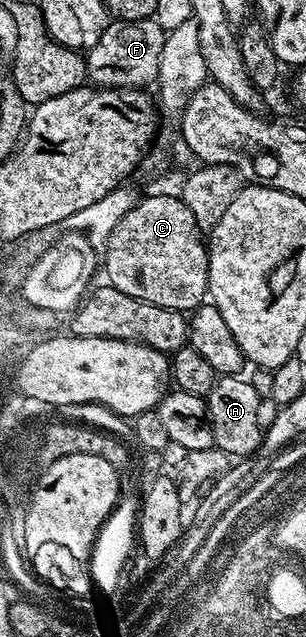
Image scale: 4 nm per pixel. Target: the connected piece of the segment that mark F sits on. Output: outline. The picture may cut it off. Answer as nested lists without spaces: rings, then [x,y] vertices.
[[[154,17],[135,21],[121,19],[108,21],[99,40],[86,53],[88,81],[104,89],[111,87],[142,89],[148,87],[147,84],[152,85],[158,76],[166,33]]]

